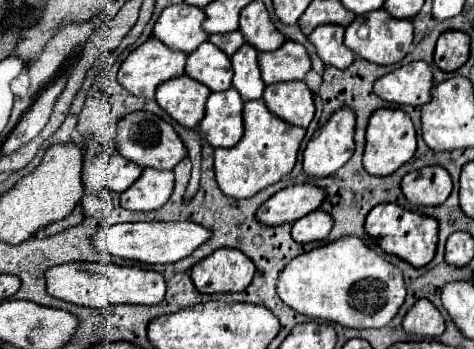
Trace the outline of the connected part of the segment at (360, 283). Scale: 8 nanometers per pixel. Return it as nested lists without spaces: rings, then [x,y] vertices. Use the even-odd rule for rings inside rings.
[[[342,237],[342,241],[338,239],[334,243],[316,247],[308,253],[302,253],[296,259],[292,259],[280,275],[278,295],[288,307],[292,307],[294,311],[308,315],[308,317],[334,321],[348,329],[380,329],[380,327],[388,325],[392,321],[392,317],[398,313],[398,309],[406,297],[406,287],[404,287],[402,271],[398,267],[384,261],[362,239]]]

